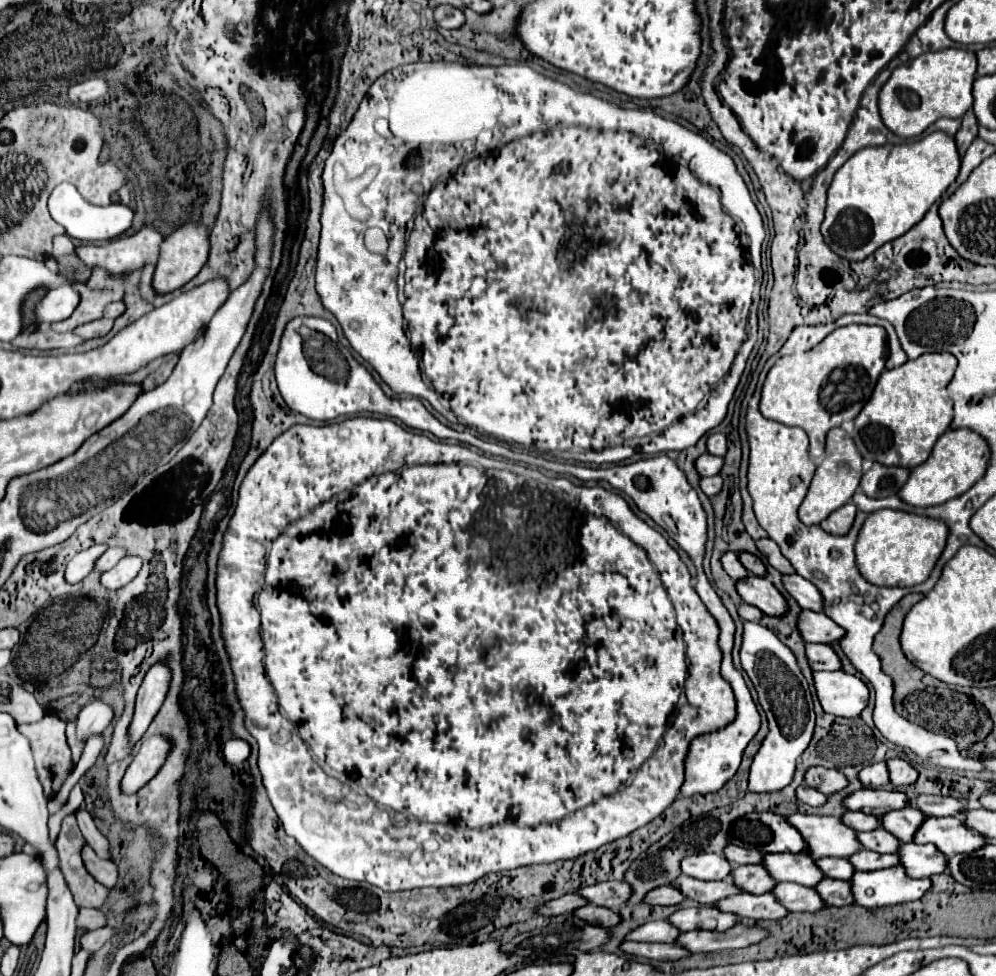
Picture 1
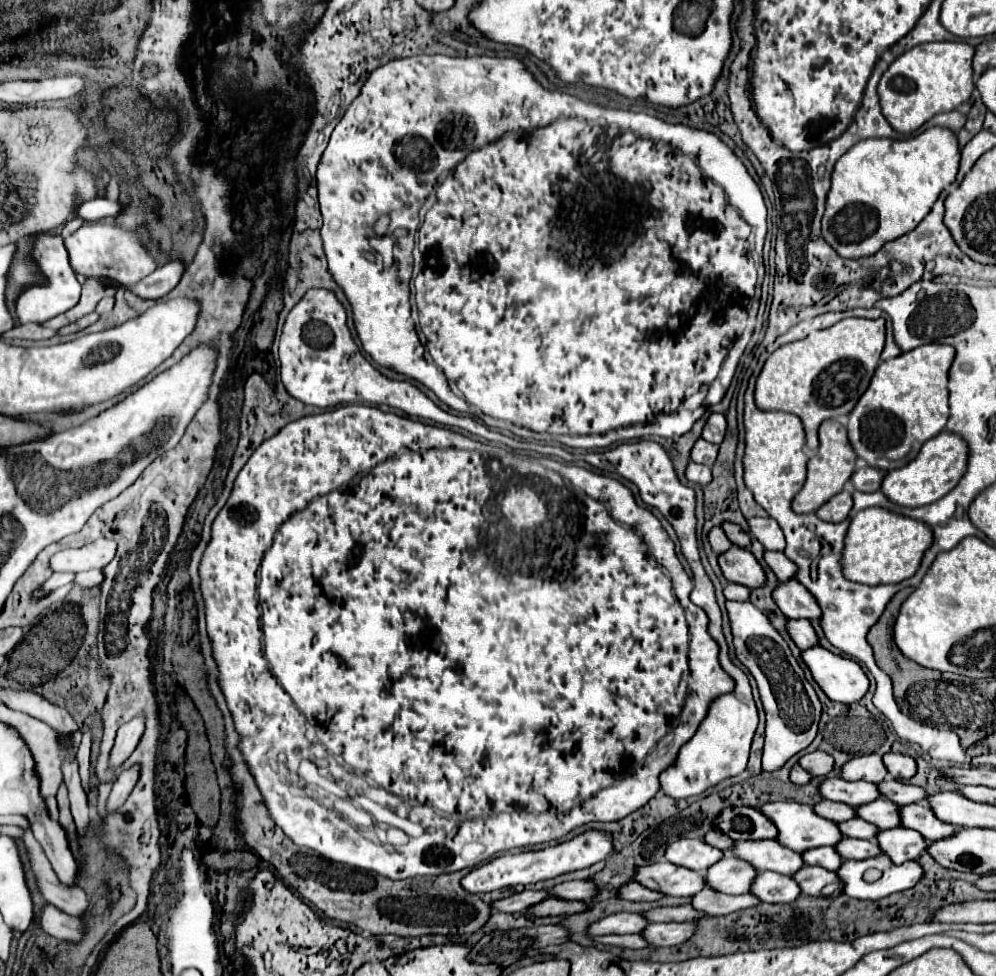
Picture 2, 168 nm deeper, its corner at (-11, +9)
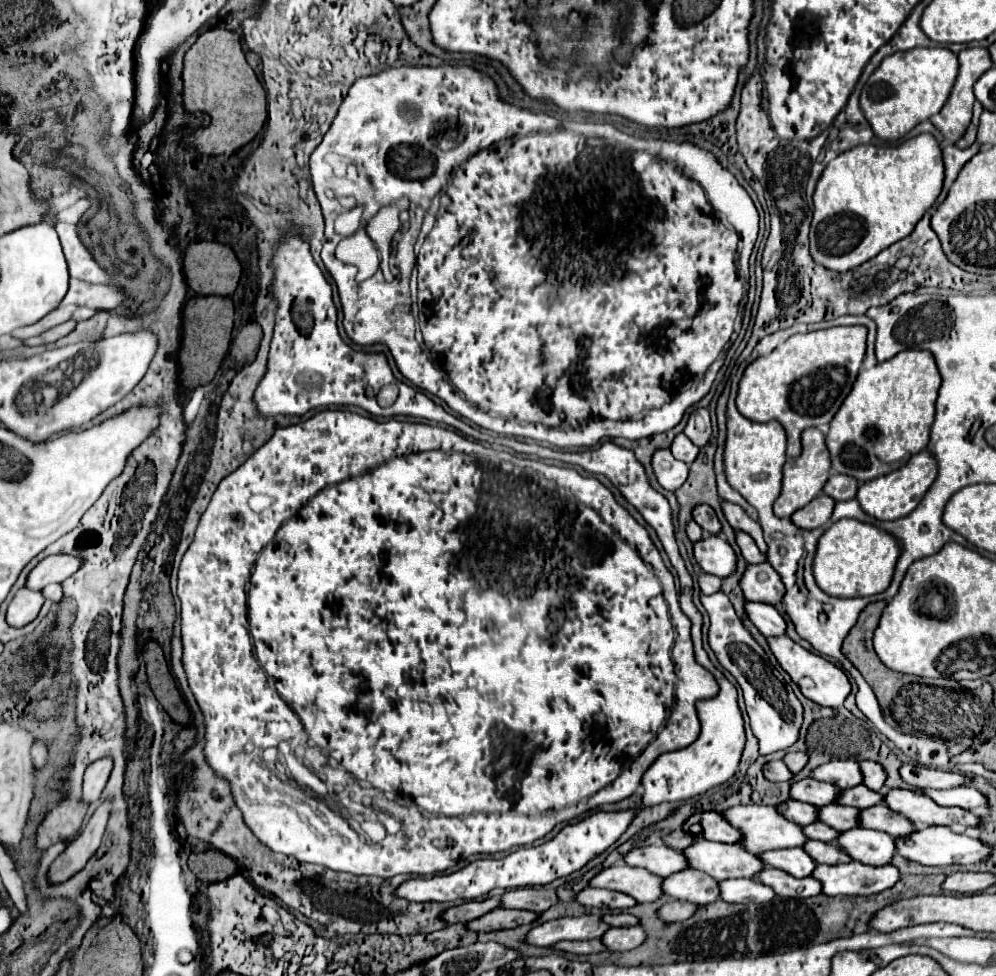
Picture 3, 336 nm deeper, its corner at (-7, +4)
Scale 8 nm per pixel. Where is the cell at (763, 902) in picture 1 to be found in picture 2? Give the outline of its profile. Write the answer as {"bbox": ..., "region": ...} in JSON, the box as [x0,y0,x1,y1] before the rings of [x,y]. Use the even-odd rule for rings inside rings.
{"bbox":[692,887,762,915],"region":[[[706,887],[704,891],[696,893],[692,899],[694,909],[704,911],[706,915],[728,915],[740,909],[750,909],[754,905],[762,903],[756,895],[744,893],[744,895],[722,895],[720,891],[714,891]]]}

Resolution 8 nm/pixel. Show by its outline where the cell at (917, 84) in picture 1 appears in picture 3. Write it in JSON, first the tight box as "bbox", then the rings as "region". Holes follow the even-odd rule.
{"bbox":[860,46,958,142],"region":[[[942,46],[912,48],[886,56],[872,72],[860,92],[860,108],[872,132],[884,142],[904,138],[918,122],[928,120],[948,100],[948,94],[958,76],[958,58]]]}

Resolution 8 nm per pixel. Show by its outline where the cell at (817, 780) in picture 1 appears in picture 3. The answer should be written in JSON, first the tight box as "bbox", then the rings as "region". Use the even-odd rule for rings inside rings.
{"bbox":[782,752,808,774],"region":[[[788,752],[782,760],[784,760],[784,764],[796,774],[796,772],[800,772],[800,770],[806,766],[808,754],[806,754],[806,752]]]}

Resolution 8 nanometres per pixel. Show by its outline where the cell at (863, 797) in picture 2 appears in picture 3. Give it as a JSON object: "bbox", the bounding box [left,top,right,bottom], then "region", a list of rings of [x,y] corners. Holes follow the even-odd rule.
{"bbox":[790,778,840,806],"region":[[[802,778],[790,786],[792,800],[800,800],[800,802],[806,802],[812,806],[832,804],[838,798],[838,794],[840,794],[840,788],[836,788],[834,784],[818,782],[812,778]]]}

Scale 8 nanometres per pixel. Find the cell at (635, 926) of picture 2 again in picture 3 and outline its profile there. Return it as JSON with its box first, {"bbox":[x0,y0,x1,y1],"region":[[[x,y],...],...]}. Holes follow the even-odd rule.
{"bbox":[524,914,608,946],"region":[[[584,914],[578,918],[556,918],[534,926],[524,942],[532,946],[552,946],[560,940],[590,940],[600,938],[608,930],[608,924],[602,922],[596,914]]]}

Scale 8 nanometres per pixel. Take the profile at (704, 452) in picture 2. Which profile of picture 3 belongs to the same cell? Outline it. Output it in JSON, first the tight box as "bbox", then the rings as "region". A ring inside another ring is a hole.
{"bbox":[670,434,700,464],"region":[[[676,434],[676,436],[674,436],[674,442],[672,442],[672,446],[670,446],[670,452],[672,452],[678,460],[682,460],[682,462],[686,462],[686,464],[692,464],[694,458],[698,456],[700,448],[698,448],[696,444],[692,444],[684,434]]]}

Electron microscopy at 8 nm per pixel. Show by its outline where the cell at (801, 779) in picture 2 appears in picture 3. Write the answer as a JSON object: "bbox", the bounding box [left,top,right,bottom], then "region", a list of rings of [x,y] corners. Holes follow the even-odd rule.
{"bbox":[762,760,792,782],"region":[[[772,760],[772,762],[766,762],[762,766],[762,772],[768,780],[772,782],[784,782],[784,780],[790,780],[792,778],[792,772],[786,768],[786,764],[782,760]]]}

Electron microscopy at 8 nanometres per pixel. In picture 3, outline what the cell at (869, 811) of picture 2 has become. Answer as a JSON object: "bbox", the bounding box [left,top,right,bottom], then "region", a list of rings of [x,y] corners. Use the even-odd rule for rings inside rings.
{"bbox":[816,804,858,832],"region":[[[828,804],[826,808],[818,808],[816,812],[816,820],[838,830],[844,832],[848,828],[856,828],[858,826],[858,808],[850,808],[850,806],[838,806],[838,804]]]}

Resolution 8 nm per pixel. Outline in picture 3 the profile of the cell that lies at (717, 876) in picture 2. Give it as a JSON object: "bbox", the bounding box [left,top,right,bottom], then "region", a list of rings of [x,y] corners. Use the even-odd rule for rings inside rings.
{"bbox":[662,870,718,906],"region":[[[682,870],[674,872],[662,880],[662,894],[668,898],[692,902],[698,906],[706,906],[718,900],[718,882],[704,872],[698,870]]]}

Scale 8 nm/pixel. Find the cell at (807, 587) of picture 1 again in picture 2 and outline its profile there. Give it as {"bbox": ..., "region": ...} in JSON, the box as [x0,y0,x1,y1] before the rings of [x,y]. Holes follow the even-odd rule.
{"bbox":[764,551,798,583],"region":[[[766,551],[766,553],[764,553],[764,559],[766,559],[766,563],[772,567],[772,571],[778,575],[778,579],[780,579],[782,583],[786,583],[786,581],[790,581],[790,579],[796,579],[798,565],[792,563],[784,553]]]}

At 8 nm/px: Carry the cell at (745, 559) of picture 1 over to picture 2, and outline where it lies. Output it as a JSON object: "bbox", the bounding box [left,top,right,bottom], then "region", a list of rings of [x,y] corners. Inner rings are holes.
{"bbox":[722,523,750,549],"region":[[[724,523],[722,529],[726,531],[728,539],[730,539],[734,545],[738,545],[738,547],[742,547],[742,549],[748,549],[748,547],[750,547],[750,535],[748,535],[746,531],[742,531],[736,523]]]}

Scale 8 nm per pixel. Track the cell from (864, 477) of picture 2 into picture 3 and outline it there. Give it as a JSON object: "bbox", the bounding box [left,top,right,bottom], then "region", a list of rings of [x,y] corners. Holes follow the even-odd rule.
{"bbox":[824,474,858,502],"region":[[[842,474],[830,476],[830,480],[826,480],[826,486],[824,486],[824,494],[836,502],[854,498],[856,490],[858,490],[858,482],[850,476],[842,476]]]}

